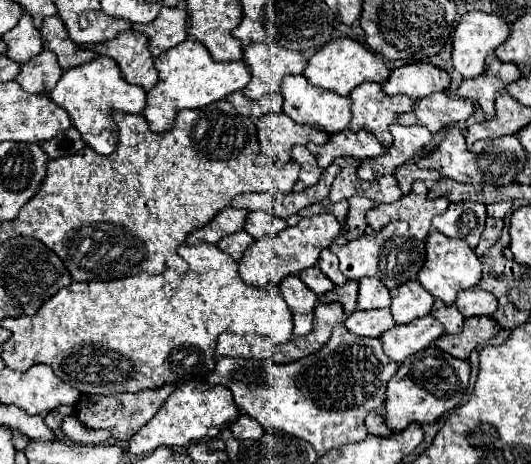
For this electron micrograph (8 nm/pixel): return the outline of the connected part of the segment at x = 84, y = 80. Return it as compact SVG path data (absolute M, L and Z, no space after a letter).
M96 57L82 67L72 67L62 73L58 85L50 91L54 103L68 111L72 125L80 131L86 145L90 145L100 155L110 155L118 145L116 123L112 121L112 111L140 113L146 107L146 91L122 79L118 65L110 57Z

